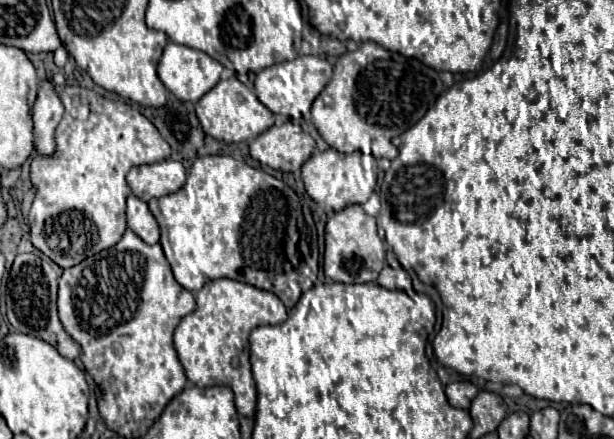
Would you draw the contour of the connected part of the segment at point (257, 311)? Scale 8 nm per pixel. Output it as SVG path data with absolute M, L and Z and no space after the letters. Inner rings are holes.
M229 278L207 282L195 298L197 310L185 316L175 330L175 350L179 362L189 382L195 386L229 386L235 392L237 412L243 416L253 416L257 392L251 376L247 338L257 326L285 322L287 310L275 294Z

